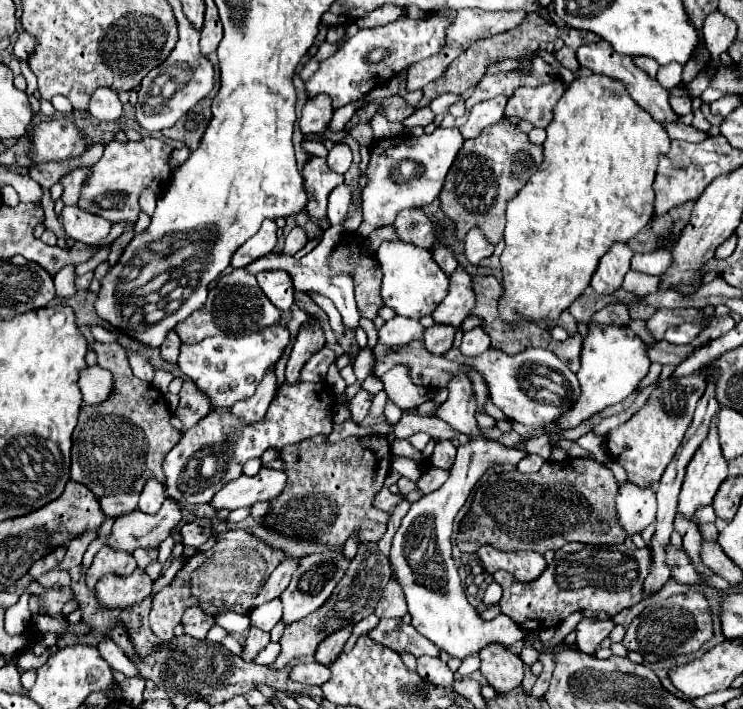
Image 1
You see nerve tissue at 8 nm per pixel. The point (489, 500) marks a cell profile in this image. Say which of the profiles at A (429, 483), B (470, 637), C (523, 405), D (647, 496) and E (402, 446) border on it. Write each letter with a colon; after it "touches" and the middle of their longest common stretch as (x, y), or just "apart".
A: apart
B: touches (475, 487)
C: apart
D: touches (617, 509)
E: apart

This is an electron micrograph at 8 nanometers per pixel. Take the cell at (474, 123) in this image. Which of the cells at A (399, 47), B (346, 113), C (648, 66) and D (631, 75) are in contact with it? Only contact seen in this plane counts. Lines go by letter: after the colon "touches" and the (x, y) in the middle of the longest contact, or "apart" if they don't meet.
A: apart
B: apart
C: apart
D: apart

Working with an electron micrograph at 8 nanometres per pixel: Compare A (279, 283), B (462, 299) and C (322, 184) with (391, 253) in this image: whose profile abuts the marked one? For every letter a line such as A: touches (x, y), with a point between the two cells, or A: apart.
A: apart
B: touches (443, 298)
C: apart

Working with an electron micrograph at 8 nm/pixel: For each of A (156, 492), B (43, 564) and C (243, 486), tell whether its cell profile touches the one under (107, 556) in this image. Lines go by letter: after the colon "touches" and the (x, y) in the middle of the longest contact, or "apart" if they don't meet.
A: apart
B: apart
C: apart

